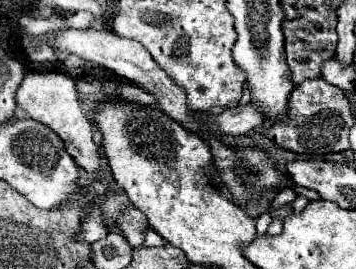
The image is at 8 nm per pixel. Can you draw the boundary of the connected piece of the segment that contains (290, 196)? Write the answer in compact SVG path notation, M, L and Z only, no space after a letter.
M286 187L282 189L272 201L272 207L278 208L284 205L291 204L296 197L297 195L295 194L294 190L290 187Z

